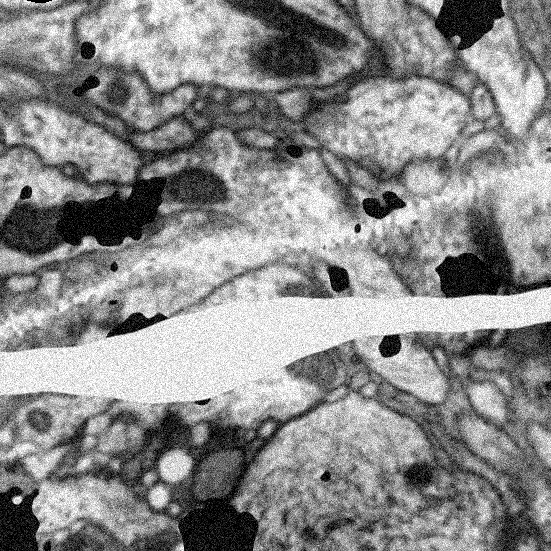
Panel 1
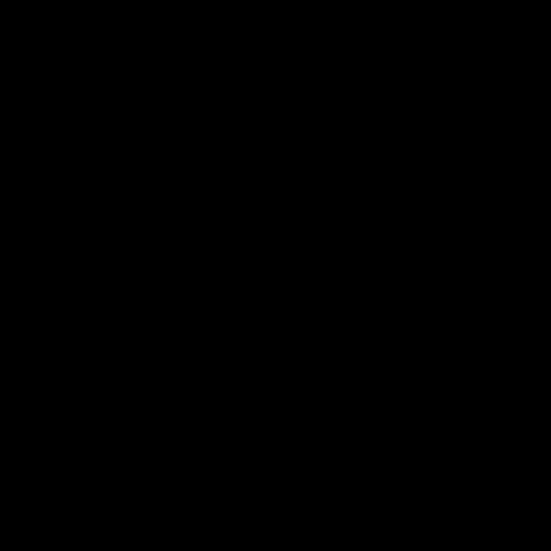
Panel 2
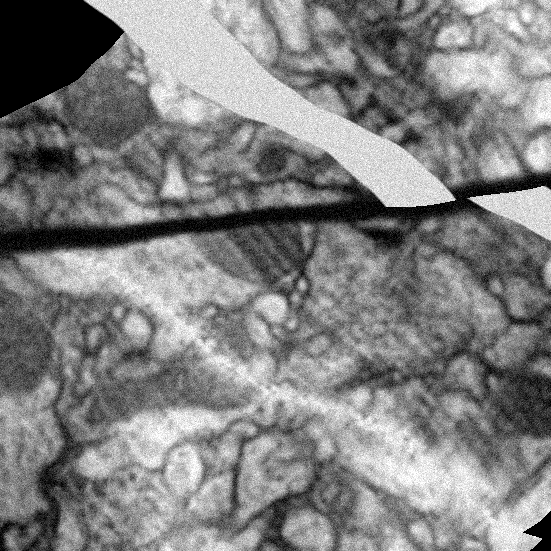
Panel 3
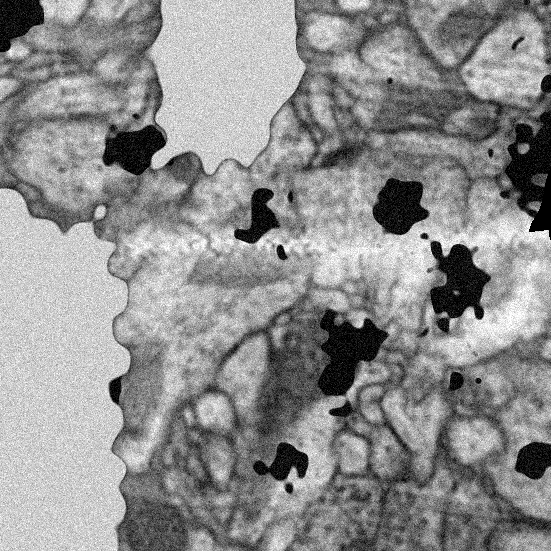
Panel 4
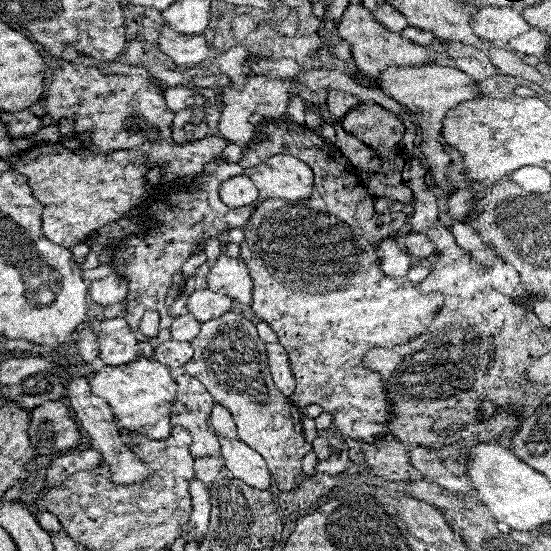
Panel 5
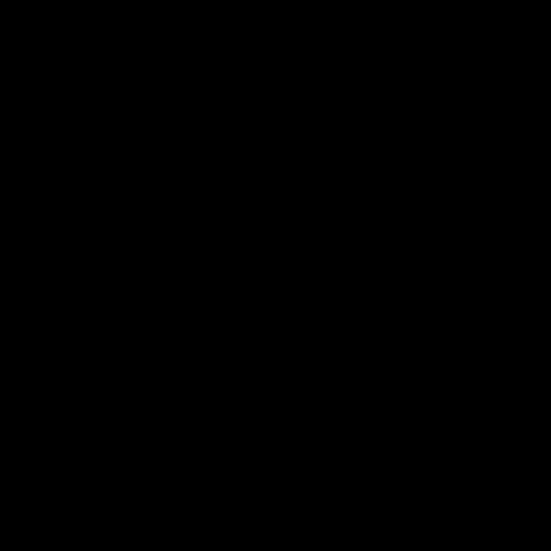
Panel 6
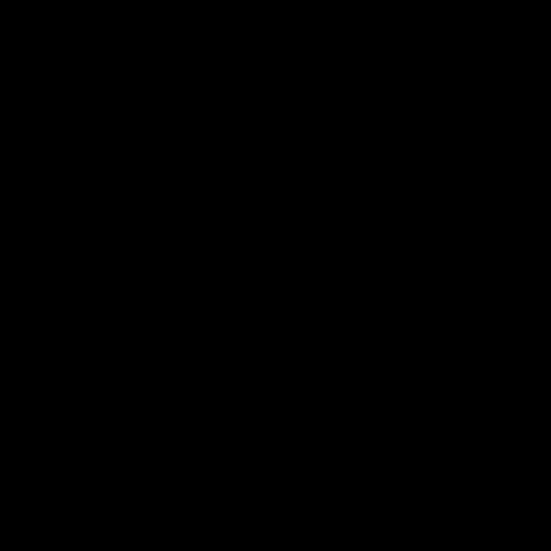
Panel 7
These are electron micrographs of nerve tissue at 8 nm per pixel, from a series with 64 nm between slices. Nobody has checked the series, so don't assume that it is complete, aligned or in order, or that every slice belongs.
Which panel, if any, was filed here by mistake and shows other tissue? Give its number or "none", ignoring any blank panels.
1

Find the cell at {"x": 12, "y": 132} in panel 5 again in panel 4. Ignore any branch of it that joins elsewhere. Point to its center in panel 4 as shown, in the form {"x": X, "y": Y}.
{"x": 475, "y": 121}

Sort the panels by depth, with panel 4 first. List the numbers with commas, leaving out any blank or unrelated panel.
4, 3, 5

